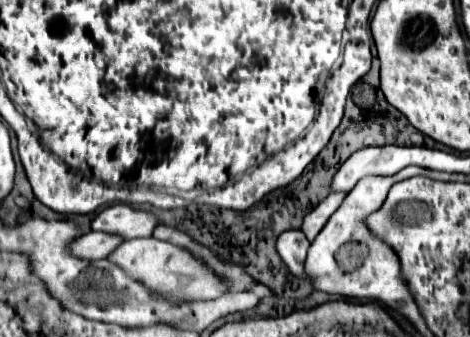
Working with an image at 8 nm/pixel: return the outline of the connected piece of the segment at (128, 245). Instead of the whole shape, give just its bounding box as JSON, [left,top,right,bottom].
[111,238,229,302]

